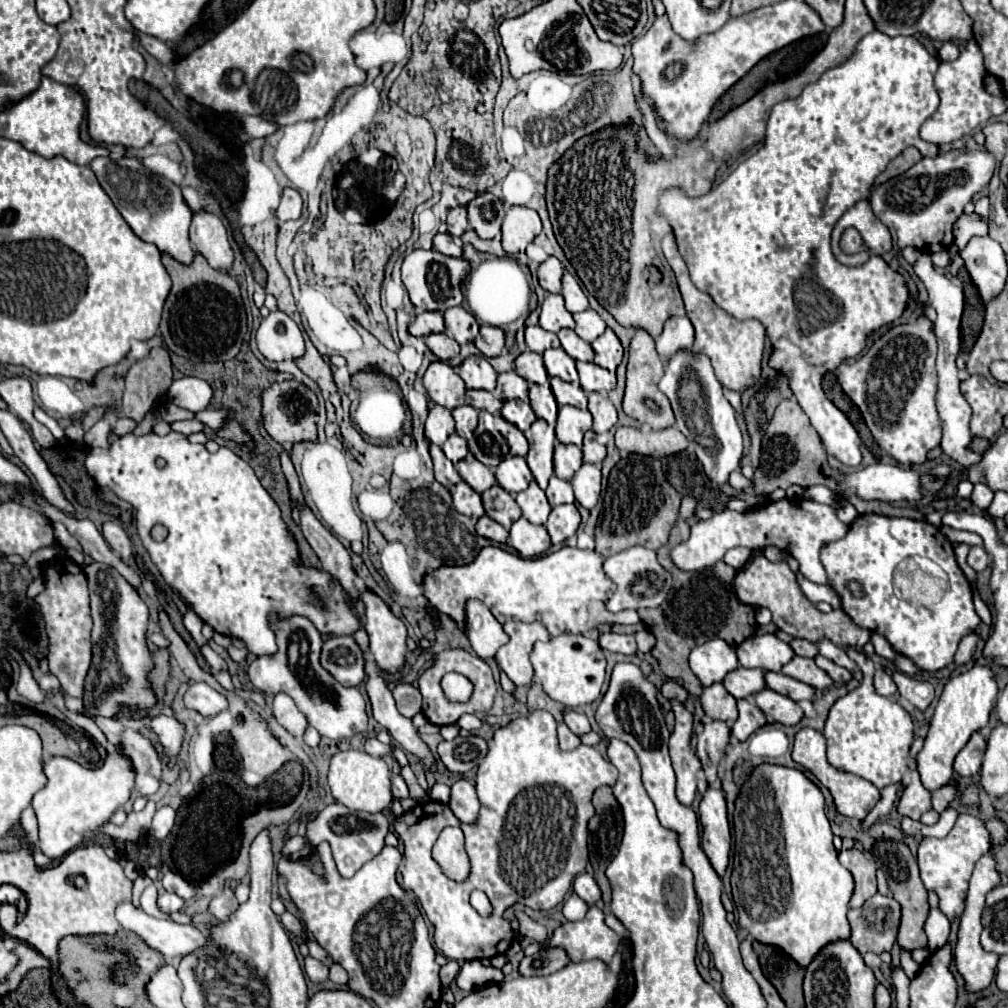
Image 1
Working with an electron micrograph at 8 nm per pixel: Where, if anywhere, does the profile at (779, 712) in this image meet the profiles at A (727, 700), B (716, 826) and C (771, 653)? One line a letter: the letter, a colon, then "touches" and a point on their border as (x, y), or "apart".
A: apart
B: apart
C: apart

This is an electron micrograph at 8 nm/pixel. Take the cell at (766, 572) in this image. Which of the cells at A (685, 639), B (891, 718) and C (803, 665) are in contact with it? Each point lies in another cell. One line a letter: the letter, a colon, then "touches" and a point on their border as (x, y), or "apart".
A: touches (737, 595)
B: touches (851, 646)
C: apart

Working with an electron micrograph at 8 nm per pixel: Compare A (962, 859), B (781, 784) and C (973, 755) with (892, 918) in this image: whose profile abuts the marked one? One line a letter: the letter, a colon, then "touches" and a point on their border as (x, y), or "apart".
A: apart
B: touches (849, 923)
C: apart

